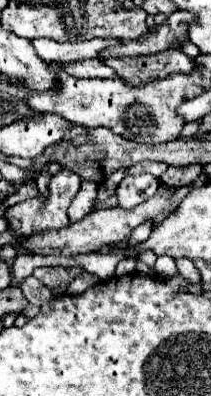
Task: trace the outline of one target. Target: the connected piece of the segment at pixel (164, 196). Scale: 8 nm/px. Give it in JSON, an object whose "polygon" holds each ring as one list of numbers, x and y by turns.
{"polygon":[[195,183,189,185,173,185,173,187,161,187,161,191,157,195,153,195,151,199,139,203,137,207,131,209,123,209,123,207,113,207,113,209,105,209,105,211,91,211,85,219,81,219,79,223,73,223,65,229,59,231,47,231,41,235,35,235,31,241,21,241,21,245,37,255,77,255,77,253,89,253,89,251,99,251,103,249,103,245,115,245,119,241,125,241,131,231,141,225,143,221,155,221,155,217,163,211,171,211,173,209,173,197,177,191,187,189,191,191,195,187]]}

